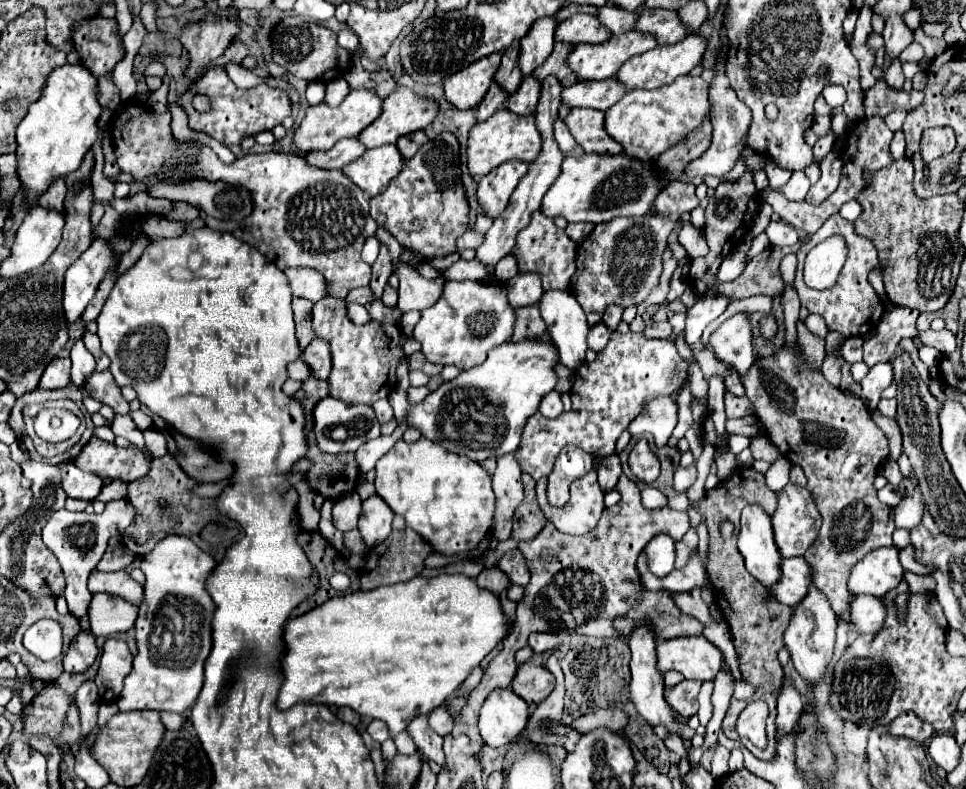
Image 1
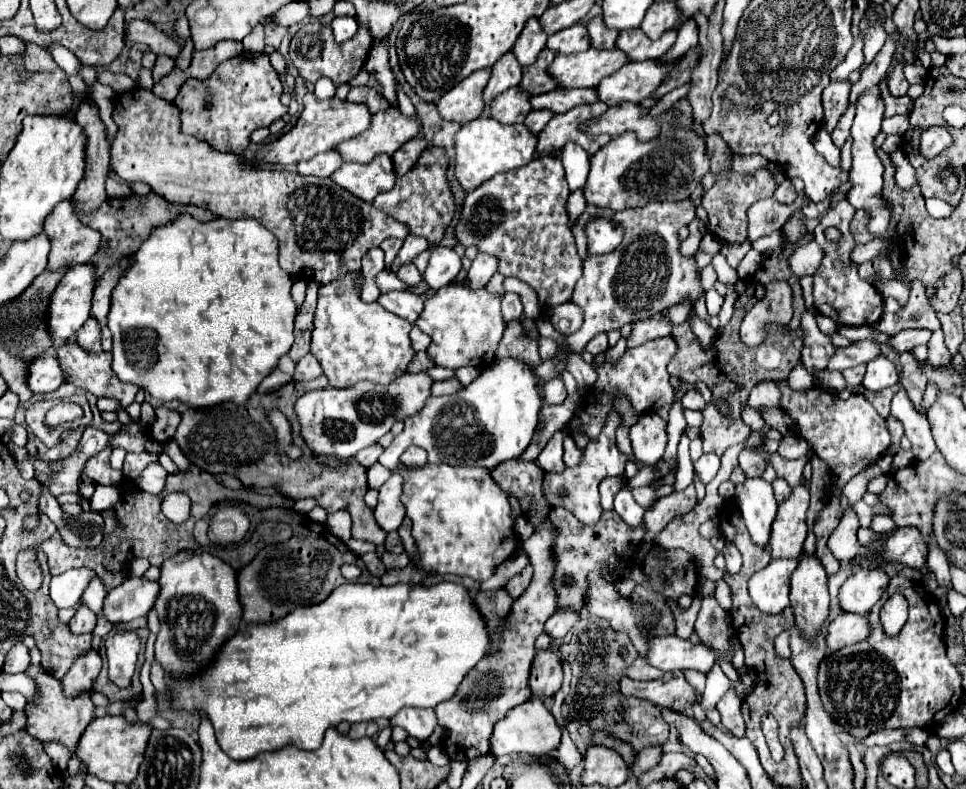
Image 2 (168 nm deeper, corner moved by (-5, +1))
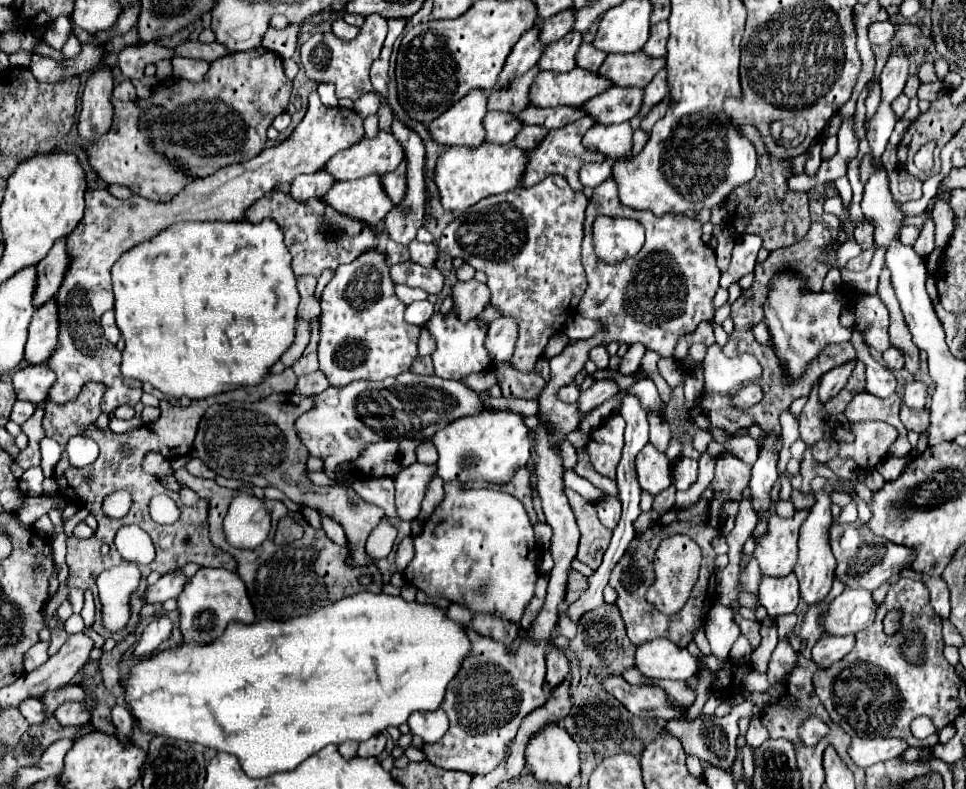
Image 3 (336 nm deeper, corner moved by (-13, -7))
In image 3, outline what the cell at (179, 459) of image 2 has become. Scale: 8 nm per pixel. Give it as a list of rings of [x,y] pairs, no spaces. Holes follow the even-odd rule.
[[[189,456],[189,462],[185,464],[185,470],[189,470],[193,476],[199,476],[199,478],[211,478],[215,480],[217,474],[209,468],[205,468],[205,464],[201,464],[201,460],[197,460],[195,456]]]

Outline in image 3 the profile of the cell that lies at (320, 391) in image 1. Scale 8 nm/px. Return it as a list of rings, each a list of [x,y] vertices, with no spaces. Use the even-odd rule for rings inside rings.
[[[271,394],[269,398],[253,404],[213,404],[211,408],[207,408],[205,416],[199,422],[191,454],[203,460],[205,466],[217,472],[219,476],[251,482],[257,488],[275,486],[295,504],[309,506],[337,520],[347,532],[353,564],[371,564],[373,560],[365,554],[365,542],[369,534],[377,528],[385,512],[381,512],[381,508],[377,508],[375,504],[361,500],[359,494],[351,488],[315,486],[307,476],[307,450],[301,440],[297,440],[293,422],[297,420],[297,416],[301,416],[313,406],[313,398],[315,396],[301,394]]]

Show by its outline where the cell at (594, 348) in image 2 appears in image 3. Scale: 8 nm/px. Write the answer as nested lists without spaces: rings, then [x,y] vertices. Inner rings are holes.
[[[597,346],[597,348],[593,348],[593,350],[591,350],[589,358],[597,364],[597,368],[599,368],[599,370],[603,370],[603,368],[607,368],[609,352],[607,352],[607,348],[605,348],[605,346]]]

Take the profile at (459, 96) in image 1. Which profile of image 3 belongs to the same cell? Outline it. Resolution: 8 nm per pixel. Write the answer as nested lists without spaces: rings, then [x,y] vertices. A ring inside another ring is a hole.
[[[473,90],[429,124],[433,138],[445,146],[479,146],[485,140],[483,118],[487,114],[487,94]]]

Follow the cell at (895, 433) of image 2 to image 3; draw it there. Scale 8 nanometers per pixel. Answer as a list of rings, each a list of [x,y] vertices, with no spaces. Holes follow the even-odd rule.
[[[905,404],[901,406],[901,422],[907,430],[913,430],[917,434],[923,434],[929,428],[929,410],[911,410]]]

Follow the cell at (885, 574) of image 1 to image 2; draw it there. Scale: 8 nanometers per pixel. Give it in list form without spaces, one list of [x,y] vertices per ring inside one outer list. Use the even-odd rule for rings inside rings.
[[[859,568],[839,588],[841,610],[853,614],[867,614],[877,604],[887,584],[889,584],[889,576],[883,570]]]

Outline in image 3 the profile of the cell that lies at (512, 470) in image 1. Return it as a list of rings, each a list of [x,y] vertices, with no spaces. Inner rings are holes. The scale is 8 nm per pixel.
[[[611,378],[593,382],[593,386],[587,388],[585,392],[581,392],[581,396],[579,396],[579,400],[577,400],[579,414],[587,414],[589,410],[593,410],[595,406],[603,404],[607,398],[615,396],[617,392],[619,392],[619,386],[617,386]]]

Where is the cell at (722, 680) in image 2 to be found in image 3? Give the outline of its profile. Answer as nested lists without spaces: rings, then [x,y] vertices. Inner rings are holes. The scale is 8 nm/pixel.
[[[715,604],[707,616],[705,622],[705,634],[707,640],[711,644],[711,654],[719,660],[725,662],[729,656],[729,650],[733,646],[733,642],[739,638],[741,628],[735,622],[733,610]]]

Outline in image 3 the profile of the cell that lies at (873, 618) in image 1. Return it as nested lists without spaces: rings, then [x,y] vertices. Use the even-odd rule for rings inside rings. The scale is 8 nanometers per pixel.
[[[825,634],[813,646],[813,660],[819,666],[831,666],[843,656],[847,656],[853,646],[855,646],[855,634],[847,634],[847,636],[827,636]]]

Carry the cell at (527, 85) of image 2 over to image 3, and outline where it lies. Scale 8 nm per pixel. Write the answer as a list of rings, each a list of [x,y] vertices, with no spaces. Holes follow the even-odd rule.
[[[533,66],[529,72],[525,72],[525,76],[519,76],[517,80],[513,80],[513,88],[509,88],[509,92],[493,92],[493,94],[489,94],[487,108],[489,110],[501,110],[501,112],[519,114],[521,110],[531,106],[529,92],[531,92],[531,86],[533,86],[537,76],[539,76],[539,66]]]

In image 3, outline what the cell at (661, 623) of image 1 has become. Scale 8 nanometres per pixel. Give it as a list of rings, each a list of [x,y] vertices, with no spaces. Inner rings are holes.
[[[573,570],[571,574],[569,574],[569,592],[567,592],[567,596],[565,596],[565,604],[571,604],[571,602],[575,602],[579,596],[583,596],[585,594],[585,590],[587,590],[587,576],[583,576],[581,572],[577,572],[577,570]]]

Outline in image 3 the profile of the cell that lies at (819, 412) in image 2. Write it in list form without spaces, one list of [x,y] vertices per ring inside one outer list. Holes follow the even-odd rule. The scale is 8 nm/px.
[[[865,420],[853,422],[851,432],[855,436],[853,444],[839,444],[839,456],[851,456],[861,470],[873,470],[887,454],[897,438],[897,430],[885,422]]]

